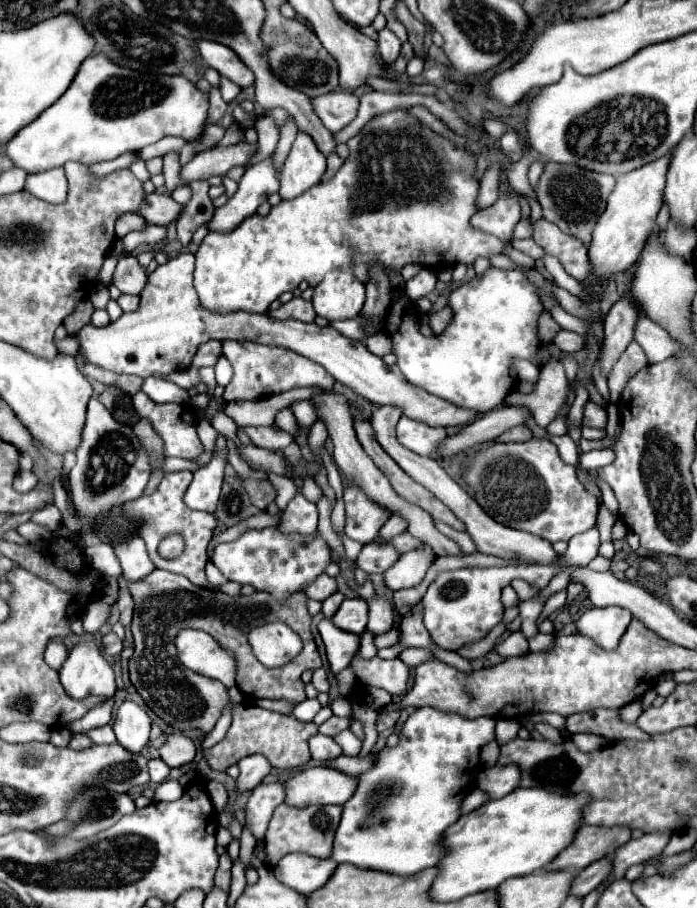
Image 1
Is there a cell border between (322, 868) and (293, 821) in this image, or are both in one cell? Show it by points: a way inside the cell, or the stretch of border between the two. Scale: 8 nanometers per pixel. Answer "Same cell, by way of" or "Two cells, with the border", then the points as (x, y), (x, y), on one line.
Two cells, with the border (272, 868), (275, 868), (275, 865), (283, 857), (296, 852), (319, 859), (329, 858)

